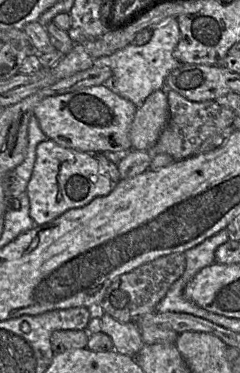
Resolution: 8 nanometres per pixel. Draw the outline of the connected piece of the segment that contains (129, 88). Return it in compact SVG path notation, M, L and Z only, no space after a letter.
M171 17L167 21L162 21L160 26L153 30L153 35L148 43L141 46L131 43L112 55L97 58L94 60L93 66L108 66L112 70L112 76L104 85L139 107L152 92L163 89L168 74L183 64L173 54L179 40L178 20L176 17Z

